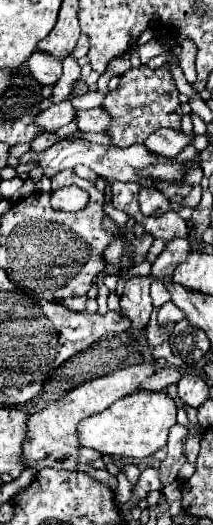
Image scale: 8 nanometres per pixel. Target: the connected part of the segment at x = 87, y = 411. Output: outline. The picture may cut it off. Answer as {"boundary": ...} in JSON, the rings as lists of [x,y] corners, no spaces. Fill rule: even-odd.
{"boundary":[[[142,362],[136,366],[128,366],[124,370],[88,380],[74,390],[70,390],[64,398],[52,402],[48,408],[32,414],[28,422],[28,434],[24,442],[24,460],[26,466],[32,466],[36,470],[42,468],[58,468],[58,470],[74,470],[78,466],[78,450],[82,448],[80,444],[80,434],[78,434],[78,422],[84,418],[98,414],[106,410],[114,400],[120,400],[128,394],[132,394],[140,382],[150,378],[156,372],[156,362]]]}

